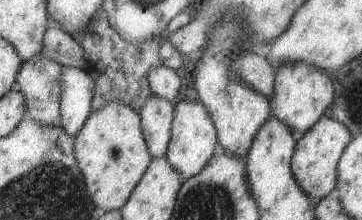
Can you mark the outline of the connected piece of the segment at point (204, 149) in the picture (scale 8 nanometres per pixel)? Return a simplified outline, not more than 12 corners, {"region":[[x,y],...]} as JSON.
{"region":[[200,99],[175,104],[164,155],[181,181],[219,150]]}

